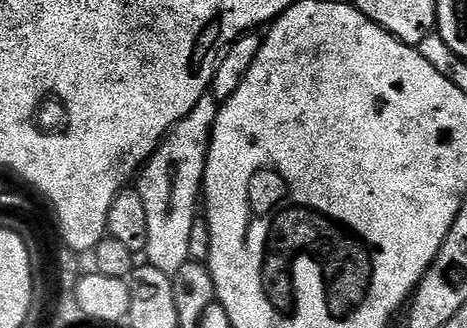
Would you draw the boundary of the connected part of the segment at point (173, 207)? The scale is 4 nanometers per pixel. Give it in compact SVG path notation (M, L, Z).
M208 93L196 101L196 109L184 117L184 121L177 123L156 150L154 156L146 162L136 179L136 190L140 197L144 197L144 210L148 213L148 245L144 252L148 257L149 266L160 269L166 275L173 277L191 258L190 242L194 239L194 218L200 215L200 196L204 191L206 178L206 153L210 145L210 135L214 132L216 117L218 116L219 100Z

